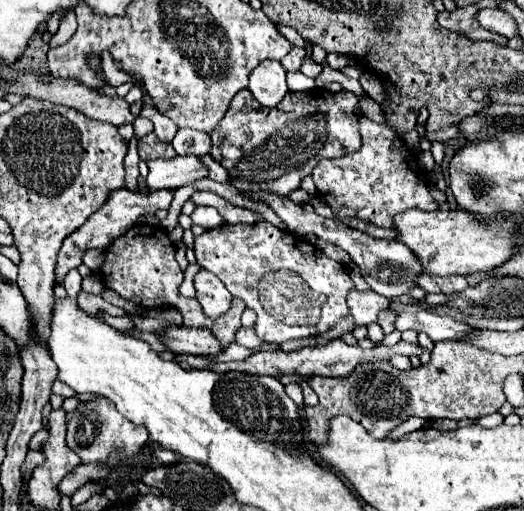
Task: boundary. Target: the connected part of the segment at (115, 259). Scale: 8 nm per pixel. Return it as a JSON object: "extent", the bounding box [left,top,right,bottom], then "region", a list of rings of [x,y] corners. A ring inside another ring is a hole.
{"extent":[100,225,244,345],"region":[[[134,225],[124,235],[116,237],[104,253],[104,265],[100,269],[100,277],[104,285],[112,291],[116,291],[120,297],[140,305],[140,307],[176,307],[184,315],[186,327],[208,327],[218,335],[218,339],[224,345],[230,345],[234,341],[234,333],[240,327],[240,315],[244,311],[244,303],[240,299],[232,301],[230,313],[226,317],[220,317],[216,321],[210,321],[204,317],[200,303],[196,299],[186,299],[178,293],[178,287],[182,283],[182,271],[178,261],[174,259],[174,245],[168,239],[168,233],[160,227],[148,227],[148,225]]]}

